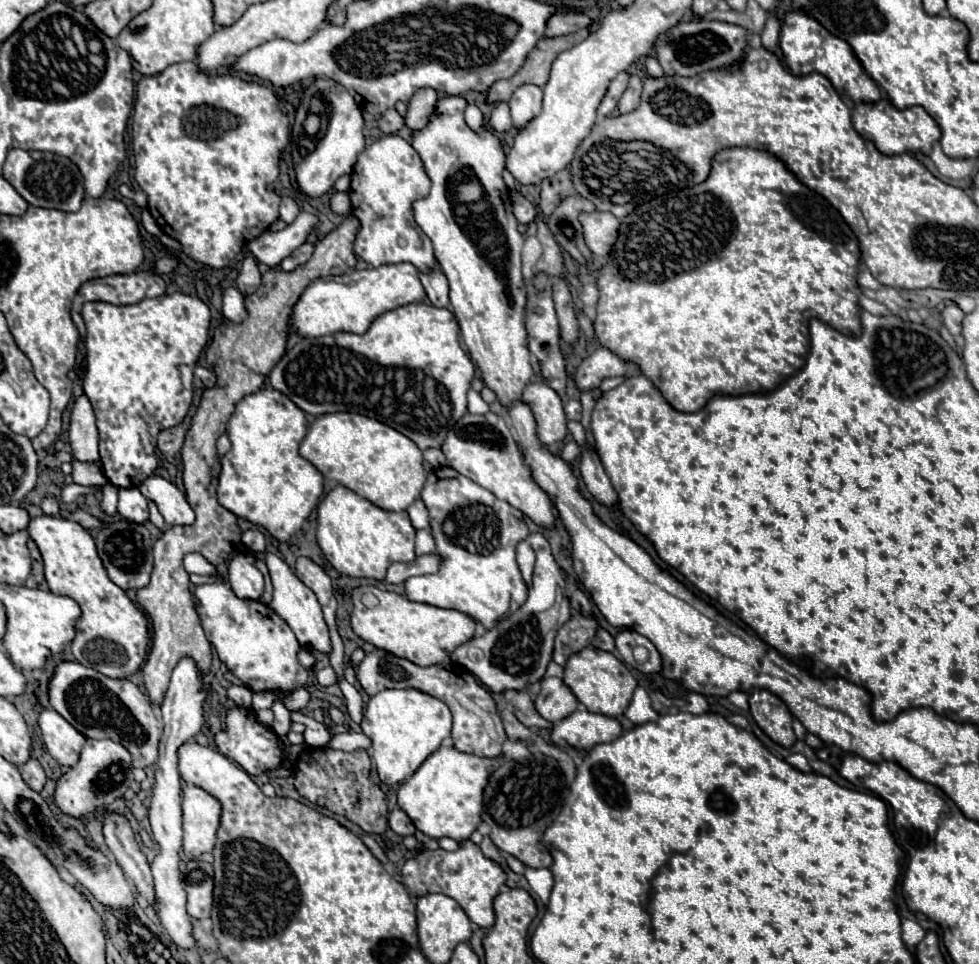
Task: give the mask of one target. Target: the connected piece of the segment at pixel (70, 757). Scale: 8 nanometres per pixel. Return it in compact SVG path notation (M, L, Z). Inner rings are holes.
M51 708L41 710L37 722L43 734L47 752L55 760L59 760L61 766L73 766L79 760L79 750L87 738L79 734L63 716L59 716Z

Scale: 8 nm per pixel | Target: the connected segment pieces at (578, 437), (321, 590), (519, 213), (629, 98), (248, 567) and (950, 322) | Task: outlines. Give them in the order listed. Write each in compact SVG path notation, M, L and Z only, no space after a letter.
M568 421L568 431L573 436L574 440L581 446L586 444L586 434L582 424L579 421Z
M297 558L297 564L295 564L295 574L297 578L309 586L321 608L323 608L323 614L325 614L325 622L329 628L335 628L335 610L337 610L337 600L333 596L333 586L331 586L331 578L325 574L323 568L319 568L315 562L311 562L309 558Z
M513 192L511 200L513 200L513 214L515 214L515 218L517 218L519 224L529 224L529 222L535 220L535 216L537 216L535 206L527 198L523 198L521 194Z
M637 74L629 76L629 86L623 92L621 100L619 100L619 112L631 112L637 104L639 104L639 92L641 92L641 78Z
M235 554L229 564L229 582L237 598L261 600L265 592L263 574L255 568L255 558L251 554Z
M945 306L943 312L943 324L947 326L947 330L957 338L961 334L961 320L963 320L963 310L959 306Z

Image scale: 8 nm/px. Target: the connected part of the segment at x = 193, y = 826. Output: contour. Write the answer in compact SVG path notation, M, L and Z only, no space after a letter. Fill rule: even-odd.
M183 788L183 852L189 860L213 850L219 814L221 804L203 788Z

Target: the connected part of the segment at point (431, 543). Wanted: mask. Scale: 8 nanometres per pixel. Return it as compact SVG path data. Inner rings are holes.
M431 526L417 530L417 542L415 542L415 554L427 554L427 552L435 552L435 538L431 532Z

